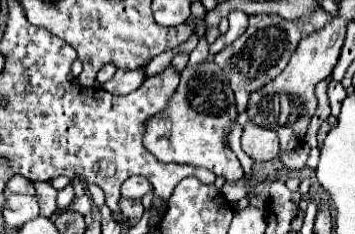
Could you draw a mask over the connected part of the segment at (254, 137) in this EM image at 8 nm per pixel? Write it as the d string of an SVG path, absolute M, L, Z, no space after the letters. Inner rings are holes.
M248 121L244 127L244 133L242 133L242 149L254 161L264 163L264 161L272 161L278 157L280 141L274 131L262 129Z

